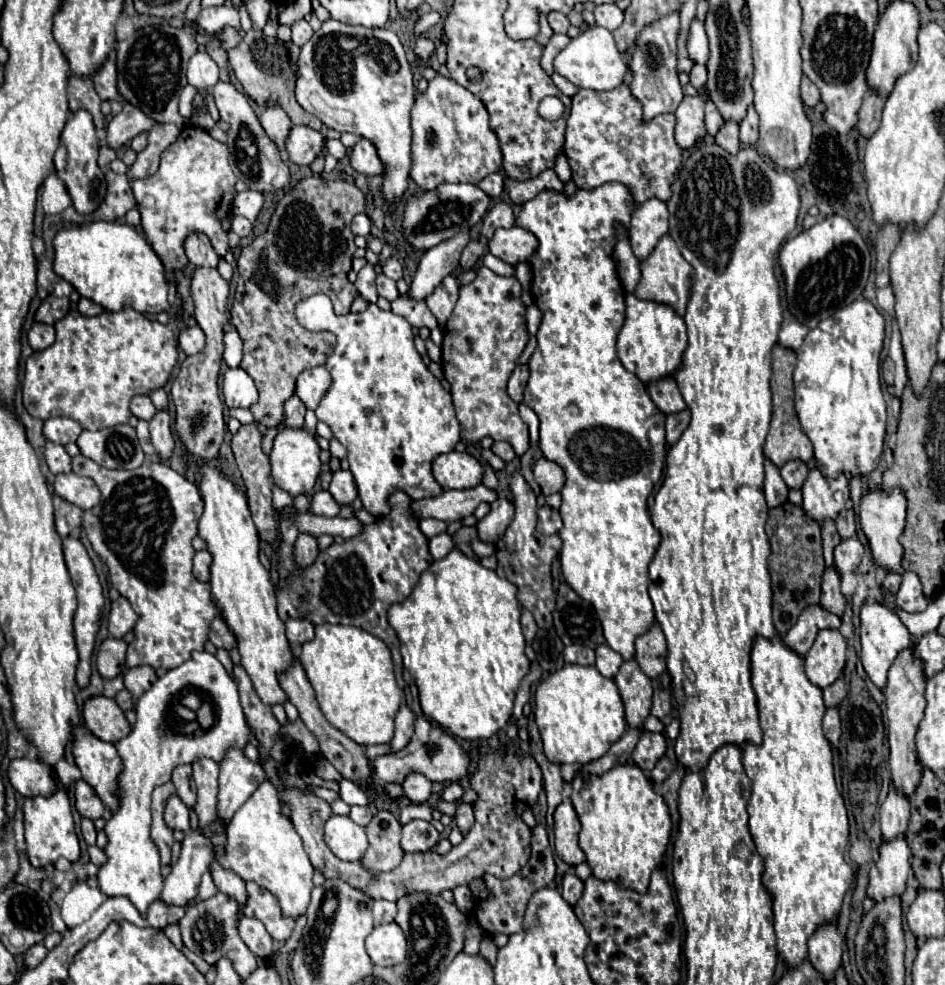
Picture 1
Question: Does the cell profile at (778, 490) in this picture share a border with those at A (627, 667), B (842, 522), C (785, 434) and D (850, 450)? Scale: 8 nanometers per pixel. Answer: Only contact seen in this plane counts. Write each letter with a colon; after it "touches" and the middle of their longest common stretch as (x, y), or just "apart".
A: apart
B: apart
C: touches (772, 462)
D: apart

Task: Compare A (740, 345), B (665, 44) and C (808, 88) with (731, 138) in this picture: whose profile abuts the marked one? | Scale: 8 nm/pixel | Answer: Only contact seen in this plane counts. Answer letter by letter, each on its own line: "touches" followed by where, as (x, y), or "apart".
A: touches (727, 150)
B: apart
C: apart

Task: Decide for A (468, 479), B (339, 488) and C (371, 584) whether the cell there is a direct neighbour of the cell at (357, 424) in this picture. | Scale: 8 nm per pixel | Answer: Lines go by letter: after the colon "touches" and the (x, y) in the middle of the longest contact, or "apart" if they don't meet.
A: touches (432, 469)
B: touches (354, 482)
C: touches (389, 504)

